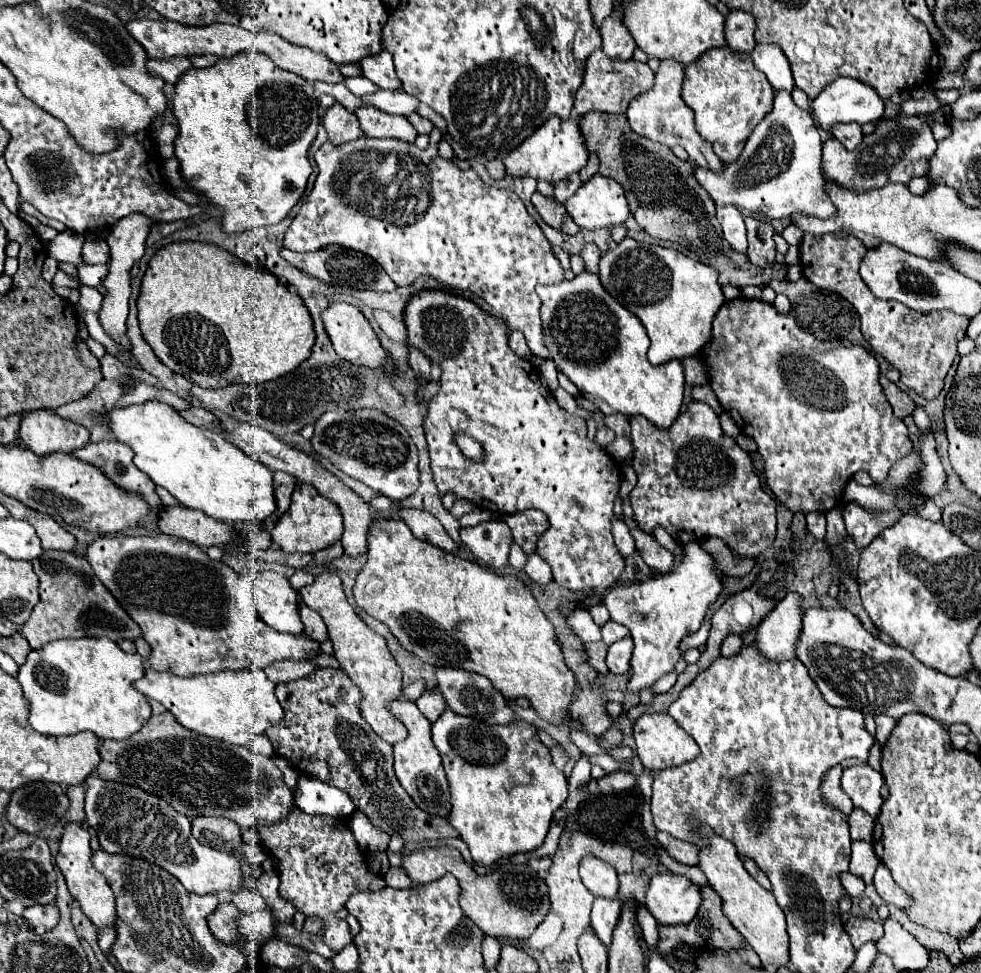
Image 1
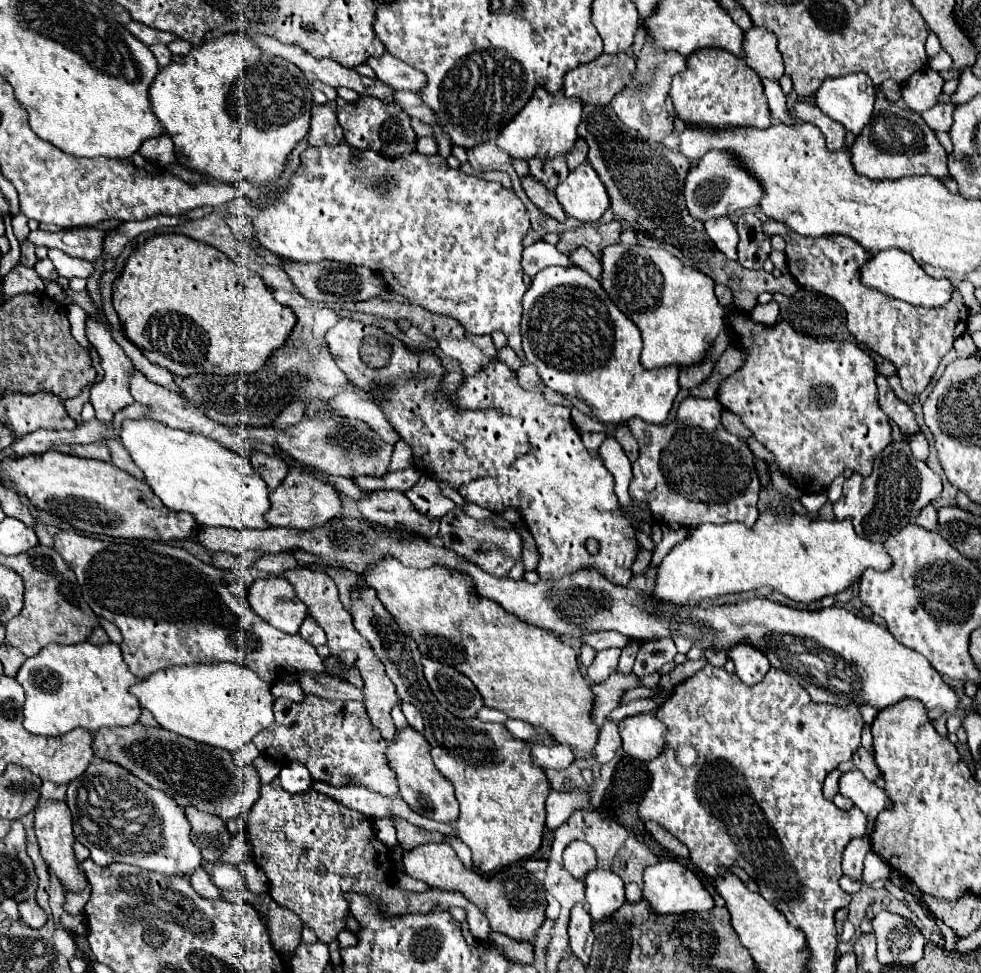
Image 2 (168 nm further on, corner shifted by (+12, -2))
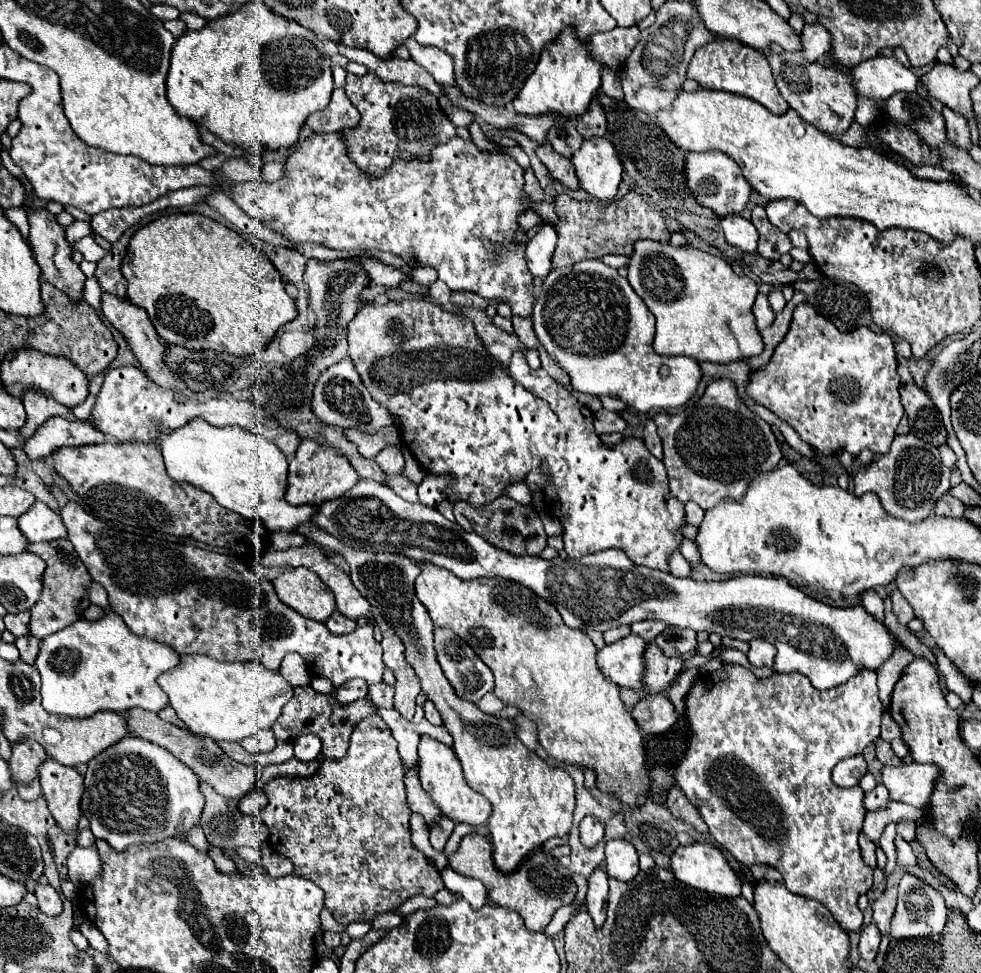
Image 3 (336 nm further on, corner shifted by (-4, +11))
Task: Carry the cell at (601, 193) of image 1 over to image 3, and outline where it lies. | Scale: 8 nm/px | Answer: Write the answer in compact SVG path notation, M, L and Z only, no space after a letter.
M592 136L572 154L580 186L596 200L612 200L622 180L622 164L618 152L608 138Z

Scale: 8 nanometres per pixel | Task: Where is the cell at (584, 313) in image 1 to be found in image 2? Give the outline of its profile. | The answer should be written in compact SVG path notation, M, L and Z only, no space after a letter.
M548 267L532 277L522 305L522 347L546 387L578 397L602 423L618 425L632 417L656 425L666 421L680 389L680 367L646 371L640 365L640 331L608 299L598 279L592 279L580 267Z

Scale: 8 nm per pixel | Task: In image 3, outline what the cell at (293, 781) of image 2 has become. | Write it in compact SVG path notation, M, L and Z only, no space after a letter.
M302 734L298 738L294 738L292 742L294 746L294 758L300 760L300 762L310 762L310 760L316 760L320 756L320 748L322 748L322 742L318 736L314 734Z

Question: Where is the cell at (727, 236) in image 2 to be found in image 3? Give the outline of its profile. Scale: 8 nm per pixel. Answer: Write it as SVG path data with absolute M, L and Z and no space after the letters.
M726 216L726 218L722 218L722 228L724 228L724 234L726 234L728 242L738 242L738 246L744 248L746 252L756 250L758 232L756 232L756 228L750 220L736 218L736 216Z

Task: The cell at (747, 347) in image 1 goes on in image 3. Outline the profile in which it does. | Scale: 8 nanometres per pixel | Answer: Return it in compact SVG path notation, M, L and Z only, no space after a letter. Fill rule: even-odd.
M800 304L800 306L796 306L796 310L794 310L794 316L792 316L792 324L790 324L788 334L784 336L784 340L782 340L782 342L778 344L778 348L774 350L772 360L770 360L762 370L752 372L750 382L748 382L748 386L746 386L746 392L748 392L758 404L766 406L766 408L772 410L780 420L784 420L786 424L790 424L790 426L800 434L800 438L802 438L804 442L808 442L812 448L820 450L822 454L834 454L836 450L846 450L846 452L850 452L852 456L858 456L862 450L872 450L872 452L876 452L876 454L886 454L888 448L890 448L890 444L892 444L892 440L894 440L894 436L896 436L898 422L900 422L900 418L904 416L904 408L902 408L902 404L900 404L900 394L898 394L900 376L898 376L898 372L896 372L896 366L898 366L898 362L896 362L892 338L890 338L888 334L884 334L884 332L872 332L870 328L858 328L858 330L854 330L854 332L840 332L830 320L826 320L822 314L818 314L810 304ZM852 390L854 390L854 392L858 390L860 394L852 396L852 394L850 394ZM846 396L848 396L848 398L846 398Z

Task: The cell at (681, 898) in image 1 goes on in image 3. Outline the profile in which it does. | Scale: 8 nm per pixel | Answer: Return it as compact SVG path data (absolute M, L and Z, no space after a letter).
M694 842L678 846L672 854L672 872L676 880L692 888L720 896L740 896L740 878L712 844Z

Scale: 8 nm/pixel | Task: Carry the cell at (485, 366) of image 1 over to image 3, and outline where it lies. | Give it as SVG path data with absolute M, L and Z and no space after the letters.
M522 352L512 354L510 374L534 396L546 400L564 426L562 440L558 440L542 468L552 474L552 484L544 492L552 508L550 514L562 524L568 558L618 548L638 566L670 572L668 558L684 540L680 528L686 526L686 514L684 504L668 490L664 464L648 452L640 438L624 438L618 446L604 446L594 432L592 412L550 378L546 370L532 370Z

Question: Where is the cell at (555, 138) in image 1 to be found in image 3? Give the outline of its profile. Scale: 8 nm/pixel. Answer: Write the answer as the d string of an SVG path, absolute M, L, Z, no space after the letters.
M564 28L542 48L534 72L526 78L522 90L512 102L514 110L520 114L558 112L562 116L578 116L584 108L588 108L592 96L596 96L600 88L600 72L602 64L592 58L588 44L582 44L574 28Z

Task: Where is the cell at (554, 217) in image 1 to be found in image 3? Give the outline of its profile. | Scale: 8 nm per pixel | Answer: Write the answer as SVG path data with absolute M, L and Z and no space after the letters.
M548 142L540 144L538 150L536 150L536 154L546 164L546 168L550 170L550 174L558 182L562 182L564 186L568 186L570 190L576 190L578 188L578 178L576 178L576 172L574 172L572 162L566 160L564 156L560 156L558 152L554 152L554 148Z

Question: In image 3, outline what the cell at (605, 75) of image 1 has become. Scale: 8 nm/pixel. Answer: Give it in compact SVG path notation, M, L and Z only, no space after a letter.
M616 26L614 30L598 32L590 38L592 56L600 60L604 66L608 64L610 68L620 70L632 48L638 44L638 40L640 40L638 26L628 26L628 28Z

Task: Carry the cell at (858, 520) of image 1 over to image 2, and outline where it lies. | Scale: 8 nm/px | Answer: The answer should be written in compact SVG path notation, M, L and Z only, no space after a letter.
M908 441L890 443L874 461L870 477L854 473L844 483L842 497L834 503L834 515L838 521L852 519L854 531L872 543L886 541L900 527L914 521L916 513L934 501L942 491L940 477L920 459L916 459L908 447Z

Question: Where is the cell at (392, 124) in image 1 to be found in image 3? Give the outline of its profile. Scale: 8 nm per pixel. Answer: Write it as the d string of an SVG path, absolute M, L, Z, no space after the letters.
M348 72L344 88L346 88L350 102L360 110L362 118L356 128L344 128L340 134L344 138L344 144L346 144L346 150L348 150L348 156L352 158L352 162L368 176L376 176L376 178L384 176L386 170L392 166L394 158L414 160L420 156L420 160L426 160L434 146L444 144L456 136L456 126L450 122L450 118L438 106L438 98L432 96L424 88L404 86L398 82L382 82L374 72L368 72L364 76L356 76L356 74Z

